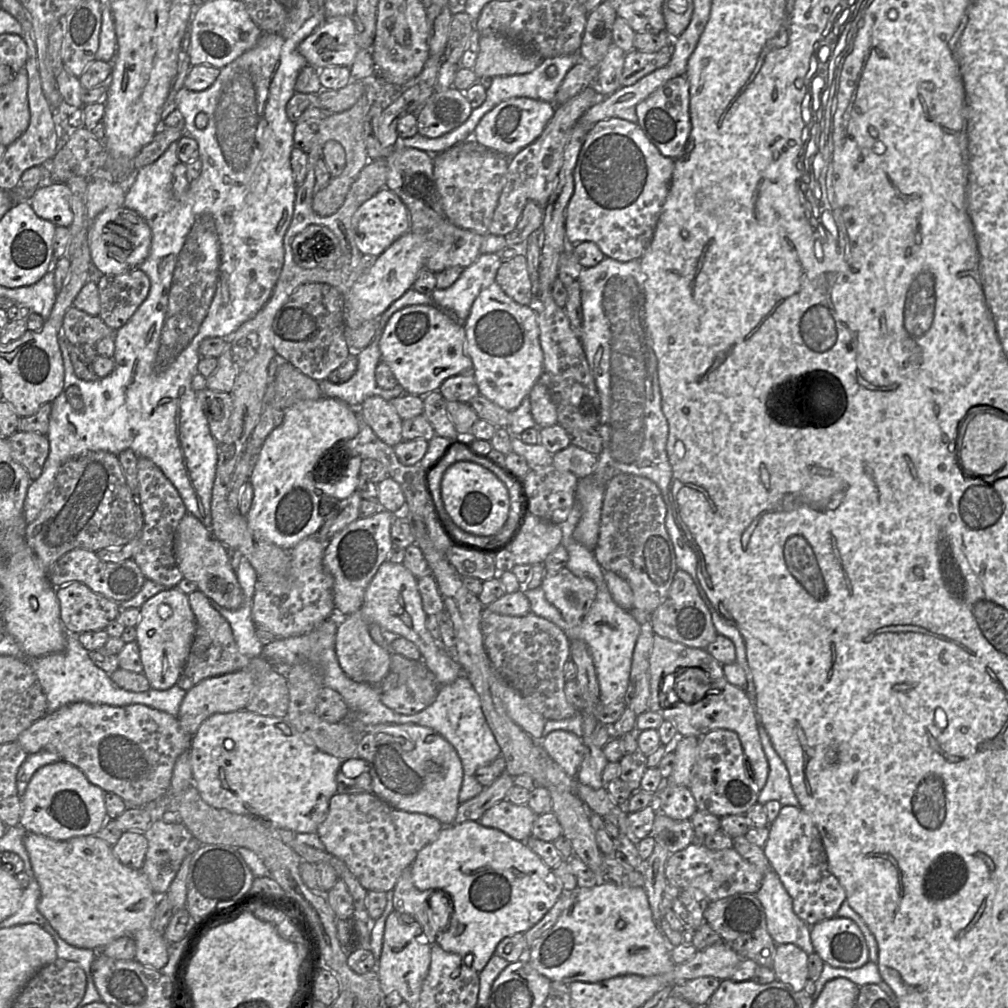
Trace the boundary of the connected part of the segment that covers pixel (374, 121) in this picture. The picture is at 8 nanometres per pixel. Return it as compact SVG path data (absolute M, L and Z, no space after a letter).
M372 104L364 119L364 142L368 161L385 159L388 166L388 175L385 188L394 192L404 203L409 211L410 231L419 235L424 241L425 265L424 267L437 274L449 267L460 266L466 268L474 263L481 255L483 236L471 230L465 230L452 224L445 214L441 195L438 191L434 177L434 158L425 151L416 148L387 147L384 148L379 141L379 123L383 108L379 104Z

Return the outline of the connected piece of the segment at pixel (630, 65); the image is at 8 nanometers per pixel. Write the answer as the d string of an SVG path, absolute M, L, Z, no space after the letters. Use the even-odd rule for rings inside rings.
M671 46L658 52L647 53L637 49L625 54L621 86L631 86L647 74L666 66L672 56Z

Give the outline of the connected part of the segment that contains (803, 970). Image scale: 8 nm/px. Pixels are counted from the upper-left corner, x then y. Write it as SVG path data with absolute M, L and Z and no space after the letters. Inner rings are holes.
M794 944L778 945L772 966L776 979L791 986L796 993L803 990L808 980L808 956Z

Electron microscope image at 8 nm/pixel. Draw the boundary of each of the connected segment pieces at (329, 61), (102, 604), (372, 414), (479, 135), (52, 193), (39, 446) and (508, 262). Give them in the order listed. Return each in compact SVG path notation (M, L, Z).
M352 16L325 20L298 46L308 64L321 69L331 65L350 67L359 51L357 28Z
M73 581L56 588L60 618L66 631L80 634L105 629L121 612L119 603Z
M372 396L367 398L356 411L385 444L394 448L404 441L402 437L403 420L390 402L379 396Z
M526 97L508 99L483 116L471 139L501 155L513 157L542 134L554 116L555 108L554 103Z
M49 181L37 188L29 202L40 218L56 226L70 227L73 221L70 199L71 191L66 183Z
M16 431L7 440L12 458L26 469L32 481L36 480L49 453L47 436L38 432Z
M524 254L504 259L497 271L495 282L515 302L532 307L532 283L528 273L527 258Z

